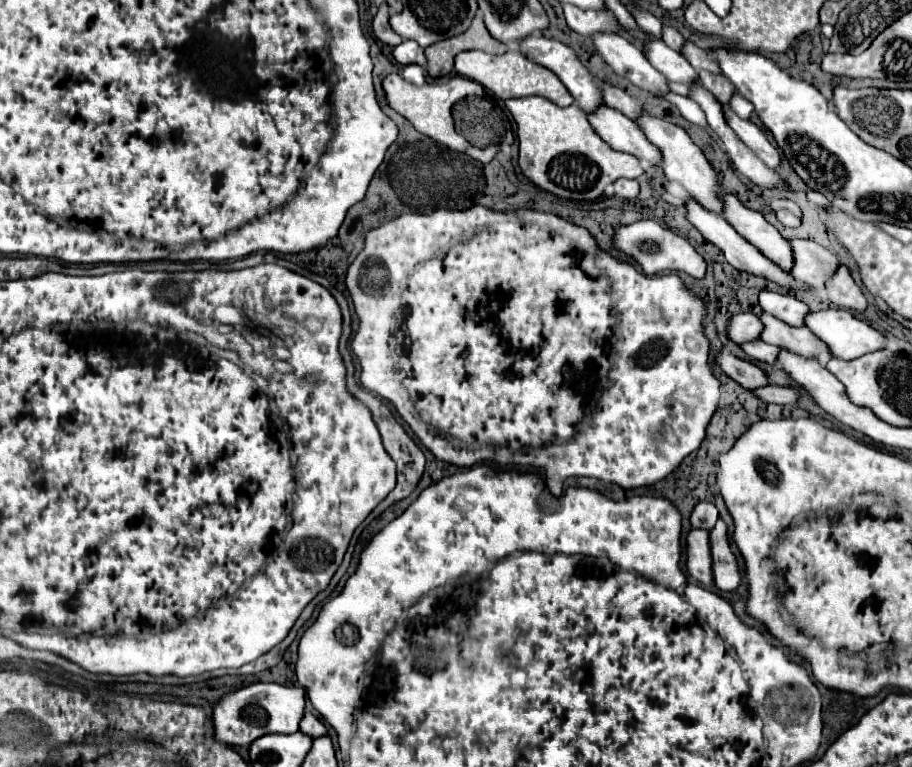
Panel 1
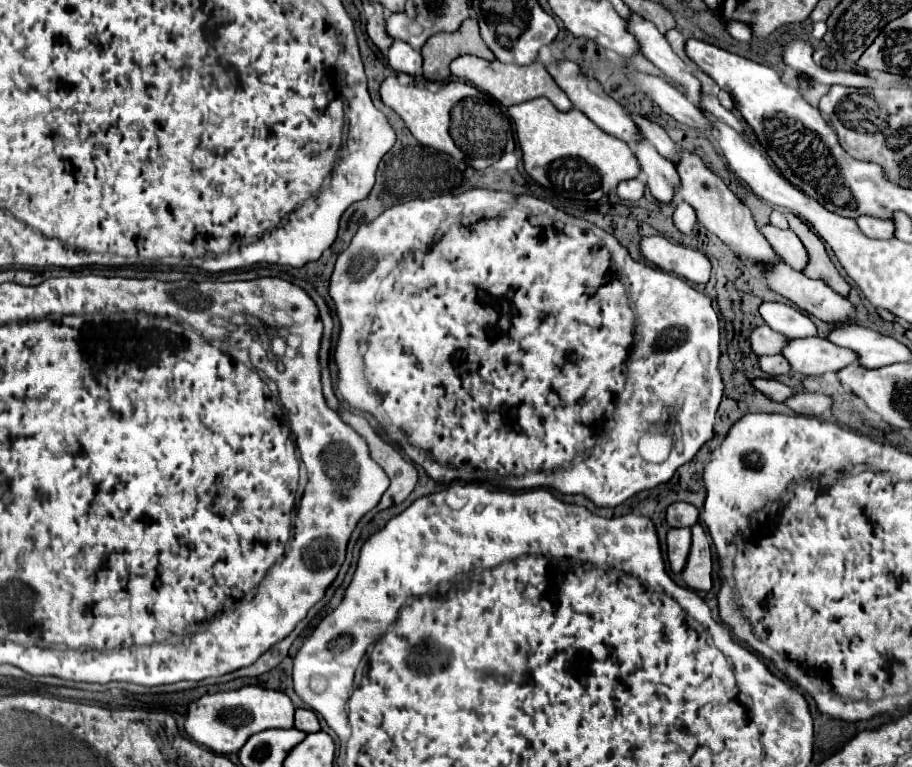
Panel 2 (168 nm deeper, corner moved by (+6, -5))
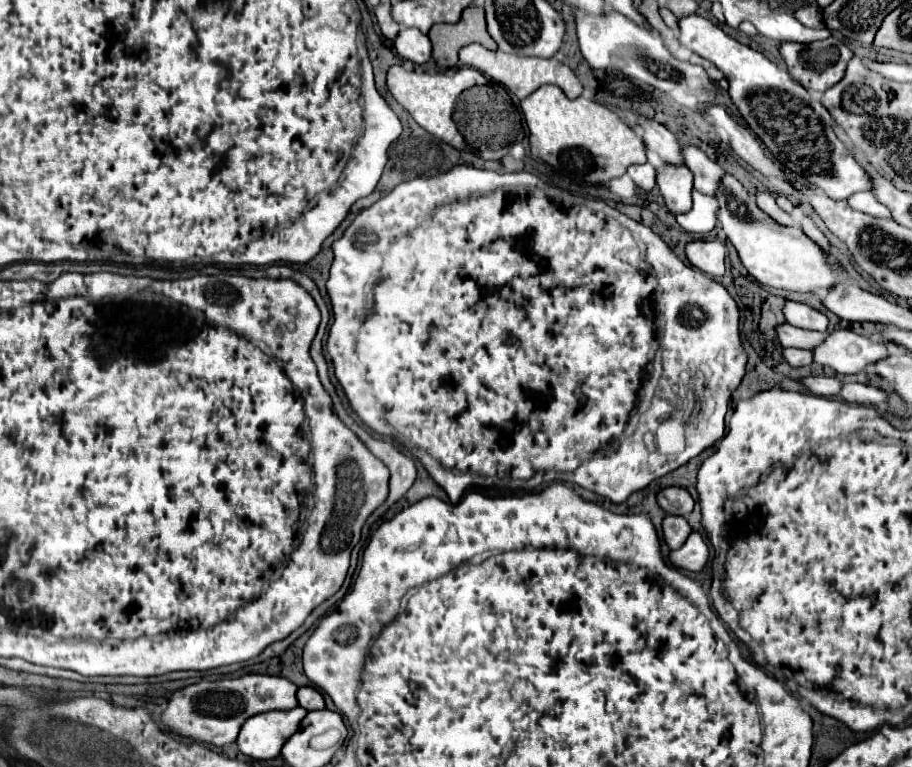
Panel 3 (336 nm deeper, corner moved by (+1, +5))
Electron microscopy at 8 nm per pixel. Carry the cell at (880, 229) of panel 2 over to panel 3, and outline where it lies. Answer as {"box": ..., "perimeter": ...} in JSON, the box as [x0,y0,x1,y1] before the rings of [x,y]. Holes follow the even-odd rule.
{"box":[847,191,891,217],"perimeter":[[[861,191],[861,193],[855,193],[853,197],[847,199],[847,205],[853,207],[855,211],[861,211],[861,213],[867,213],[867,215],[873,215],[873,217],[891,217],[889,209],[885,205],[881,205],[871,191]]]}

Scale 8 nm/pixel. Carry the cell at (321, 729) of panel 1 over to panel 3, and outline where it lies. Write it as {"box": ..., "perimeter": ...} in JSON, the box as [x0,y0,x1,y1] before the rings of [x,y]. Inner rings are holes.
{"box":[297,687,323,711],"perimeter":[[[299,687],[297,691],[297,701],[301,707],[305,707],[307,711],[315,711],[315,709],[323,709],[323,695],[315,689],[315,687]]]}

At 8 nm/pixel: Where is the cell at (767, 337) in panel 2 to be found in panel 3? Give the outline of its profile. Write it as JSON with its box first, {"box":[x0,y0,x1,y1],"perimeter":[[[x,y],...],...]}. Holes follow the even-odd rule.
{"box":[777,323,825,349],"perimeter":[[[789,323],[779,325],[777,333],[779,333],[779,341],[781,341],[783,347],[813,349],[813,347],[821,345],[821,341],[825,339],[825,335],[819,333],[819,331],[805,331],[805,329],[793,327],[793,325],[789,325]]]}

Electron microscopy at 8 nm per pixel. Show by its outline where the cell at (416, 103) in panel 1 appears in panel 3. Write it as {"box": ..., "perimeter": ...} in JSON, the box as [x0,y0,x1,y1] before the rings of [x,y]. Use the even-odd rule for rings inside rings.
{"box":[387,65,493,149],"perimeter":[[[393,65],[387,71],[387,87],[393,93],[393,97],[409,111],[409,115],[431,135],[435,135],[437,139],[441,139],[443,143],[455,147],[455,149],[463,149],[465,147],[465,139],[459,133],[459,129],[455,127],[451,115],[455,109],[455,99],[465,91],[471,89],[475,85],[493,85],[481,71],[473,69],[473,67],[457,67],[457,69],[449,69],[443,73],[417,73],[417,71],[405,71],[401,65]]]}

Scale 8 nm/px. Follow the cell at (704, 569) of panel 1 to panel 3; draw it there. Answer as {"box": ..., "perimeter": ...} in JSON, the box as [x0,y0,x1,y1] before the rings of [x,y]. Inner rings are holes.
{"box":[661,515,691,549],"perimeter":[[[667,515],[663,519],[661,527],[663,527],[663,539],[669,545],[669,549],[679,549],[691,533],[691,527],[689,527],[687,519],[677,517],[677,515]]]}

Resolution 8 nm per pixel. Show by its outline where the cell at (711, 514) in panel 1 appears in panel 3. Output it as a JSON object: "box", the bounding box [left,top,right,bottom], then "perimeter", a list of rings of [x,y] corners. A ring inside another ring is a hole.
{"box":[657,487,693,517],"perimeter":[[[665,487],[657,493],[657,503],[667,515],[683,515],[687,517],[693,511],[693,497],[683,487]]]}

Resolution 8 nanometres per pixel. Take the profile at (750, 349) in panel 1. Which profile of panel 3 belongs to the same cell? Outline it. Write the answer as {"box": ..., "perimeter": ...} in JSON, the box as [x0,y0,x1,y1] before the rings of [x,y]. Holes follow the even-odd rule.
{"box":[783,349,813,367],"perimeter":[[[785,349],[783,355],[789,361],[789,365],[793,365],[793,367],[803,367],[803,365],[813,363],[813,353],[805,351],[805,349]]]}

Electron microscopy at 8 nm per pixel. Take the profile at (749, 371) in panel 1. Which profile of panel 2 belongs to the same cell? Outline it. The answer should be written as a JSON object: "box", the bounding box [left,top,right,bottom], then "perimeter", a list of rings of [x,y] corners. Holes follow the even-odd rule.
{"box":[750,379,792,401],"perimeter":[[[752,379],[750,381],[762,395],[768,395],[768,399],[772,401],[784,401],[792,395],[792,389],[782,385],[780,381],[776,379]]]}

